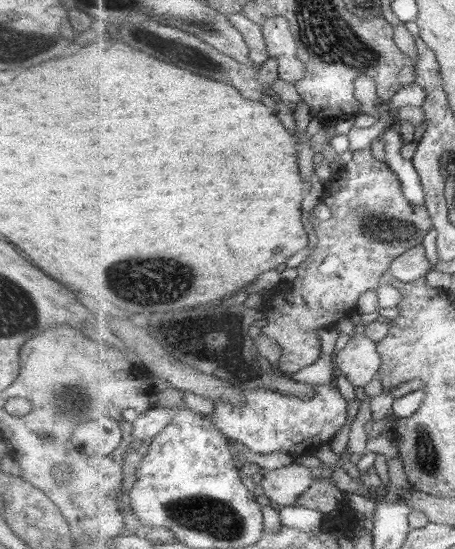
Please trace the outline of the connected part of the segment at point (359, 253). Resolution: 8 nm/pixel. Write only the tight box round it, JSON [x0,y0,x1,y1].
[264,149,435,376]

